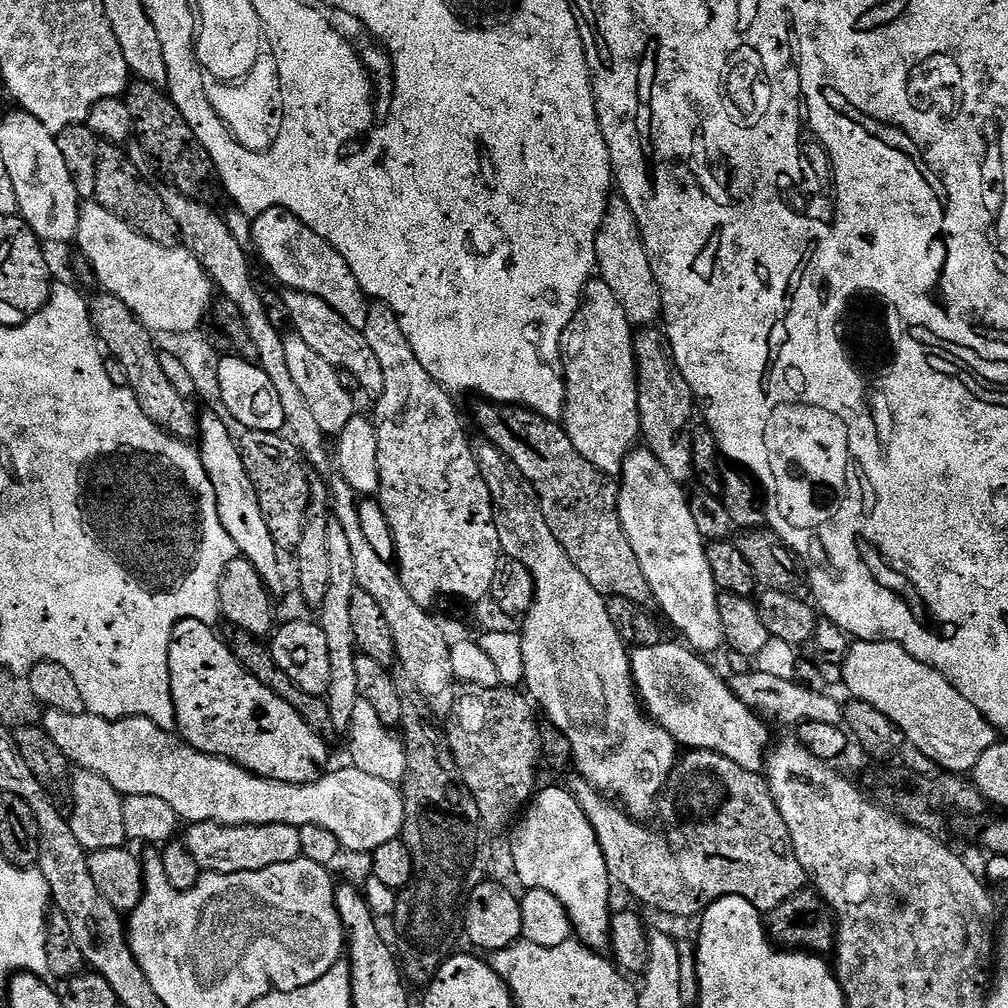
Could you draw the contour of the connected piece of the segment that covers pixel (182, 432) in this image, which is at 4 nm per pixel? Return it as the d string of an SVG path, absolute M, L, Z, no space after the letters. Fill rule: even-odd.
M101 291L100 296L88 300L88 312L92 316L92 329L96 331L99 343L106 349L107 355L113 356L122 364L129 378L128 387L136 396L138 406L162 431L177 440L191 441L198 432L198 420L192 416L189 401L174 386L170 386L166 374L162 374L160 352L154 341L153 333L148 331L142 321L114 294Z

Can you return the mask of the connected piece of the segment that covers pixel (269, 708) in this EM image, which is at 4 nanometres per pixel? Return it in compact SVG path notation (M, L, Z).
M180 620L173 632L168 651L170 690L176 711L176 727L185 744L208 756L220 756L261 776L263 780L277 780L287 784L309 784L324 775L328 764L326 740L307 725L278 694L274 694L258 678L254 678L234 658L231 648L215 636L213 625L200 620Z

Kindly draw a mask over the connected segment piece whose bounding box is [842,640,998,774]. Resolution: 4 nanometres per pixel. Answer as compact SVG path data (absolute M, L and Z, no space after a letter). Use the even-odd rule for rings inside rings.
M885 640L853 643L842 665L842 681L850 688L855 699L870 702L874 710L882 710L882 714L886 714L886 718L890 718L890 722L902 730L905 741L919 748L940 770L953 774L971 773L978 758L982 758L982 754L986 754L986 750L997 743L998 733L992 723L974 710L974 706L970 706L970 702L958 694L956 687L941 672L935 672L930 666L918 662L918 658L911 656L901 644L891 644Z

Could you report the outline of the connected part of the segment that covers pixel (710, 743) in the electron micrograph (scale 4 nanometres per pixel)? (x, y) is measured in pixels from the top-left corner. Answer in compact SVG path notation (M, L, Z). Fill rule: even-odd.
M661 642L658 646L635 649L630 659L632 683L638 693L639 703L646 709L651 719L662 725L676 739L677 745L688 750L701 748L717 752L730 758L730 762L738 762L738 766L751 772L760 772L765 767L766 753L770 748L768 730L763 724L765 721L732 693L727 679L723 680L722 677L716 676L715 670L704 661L707 659L703 655L693 652L680 642L677 644Z

